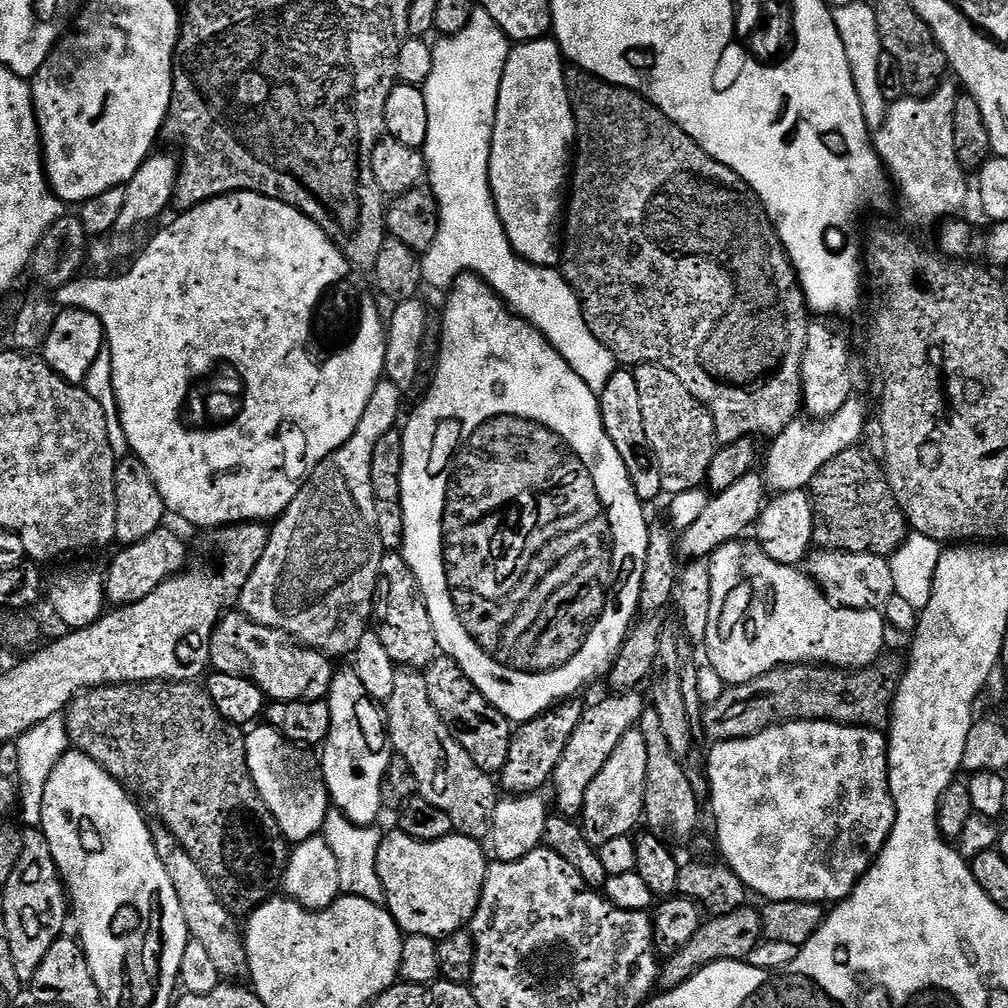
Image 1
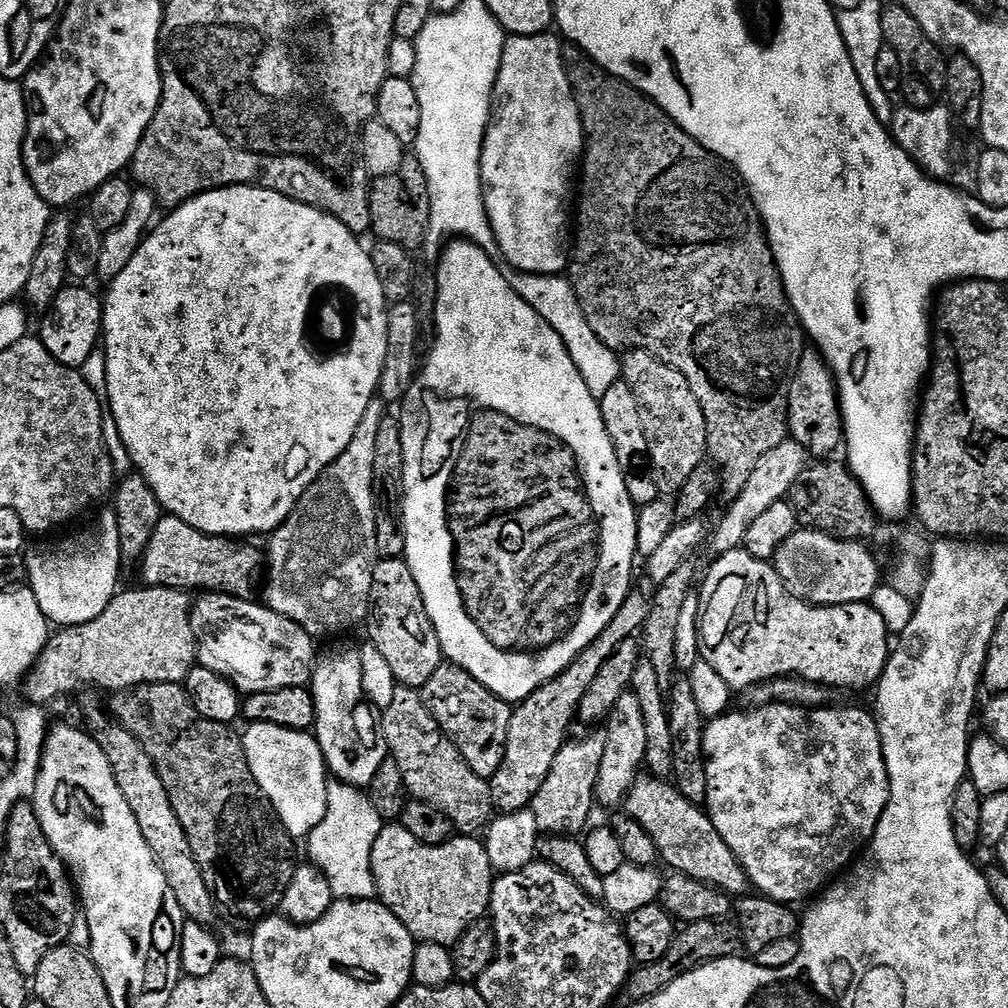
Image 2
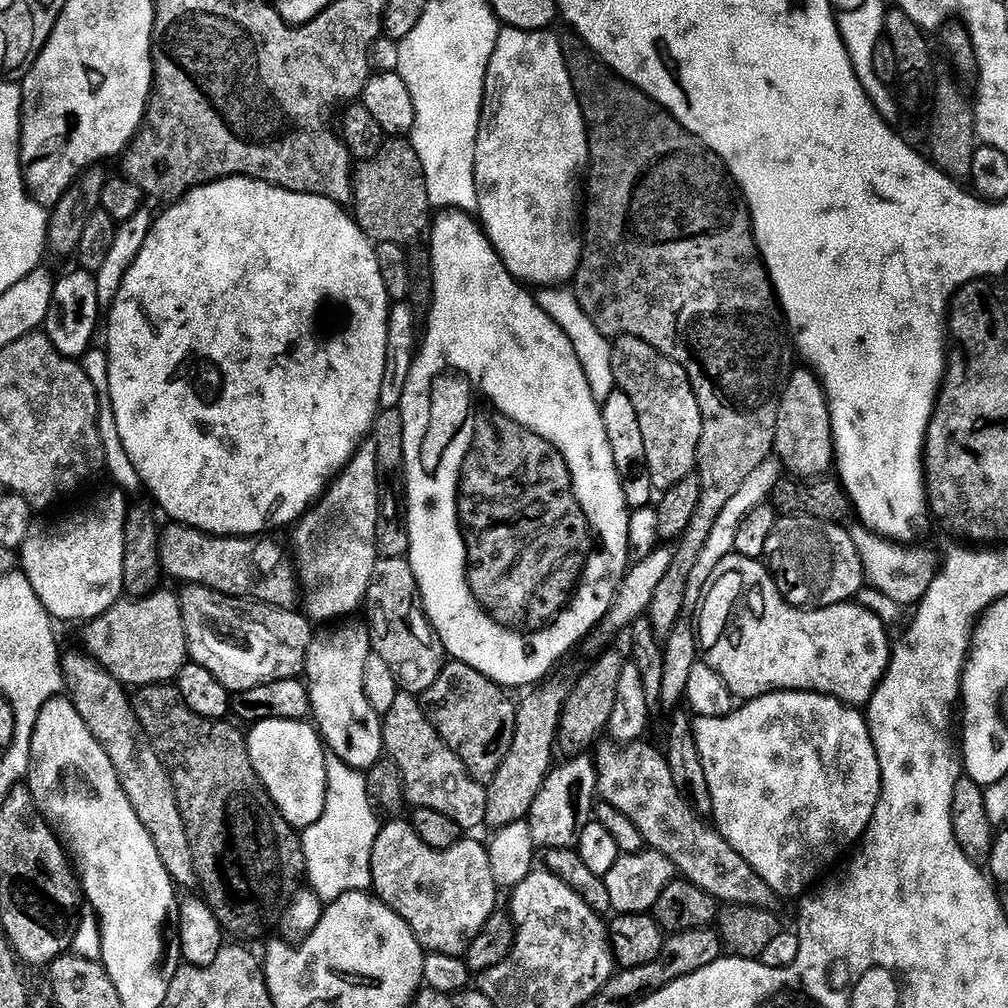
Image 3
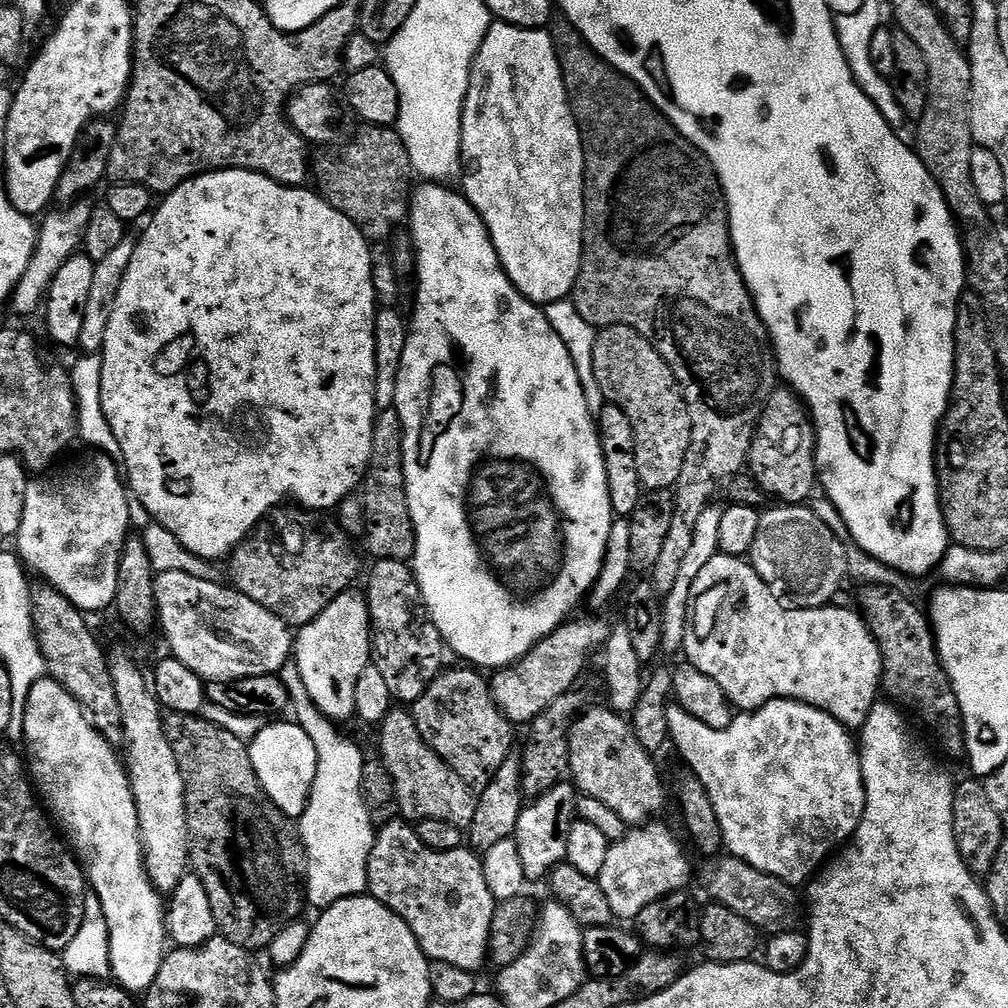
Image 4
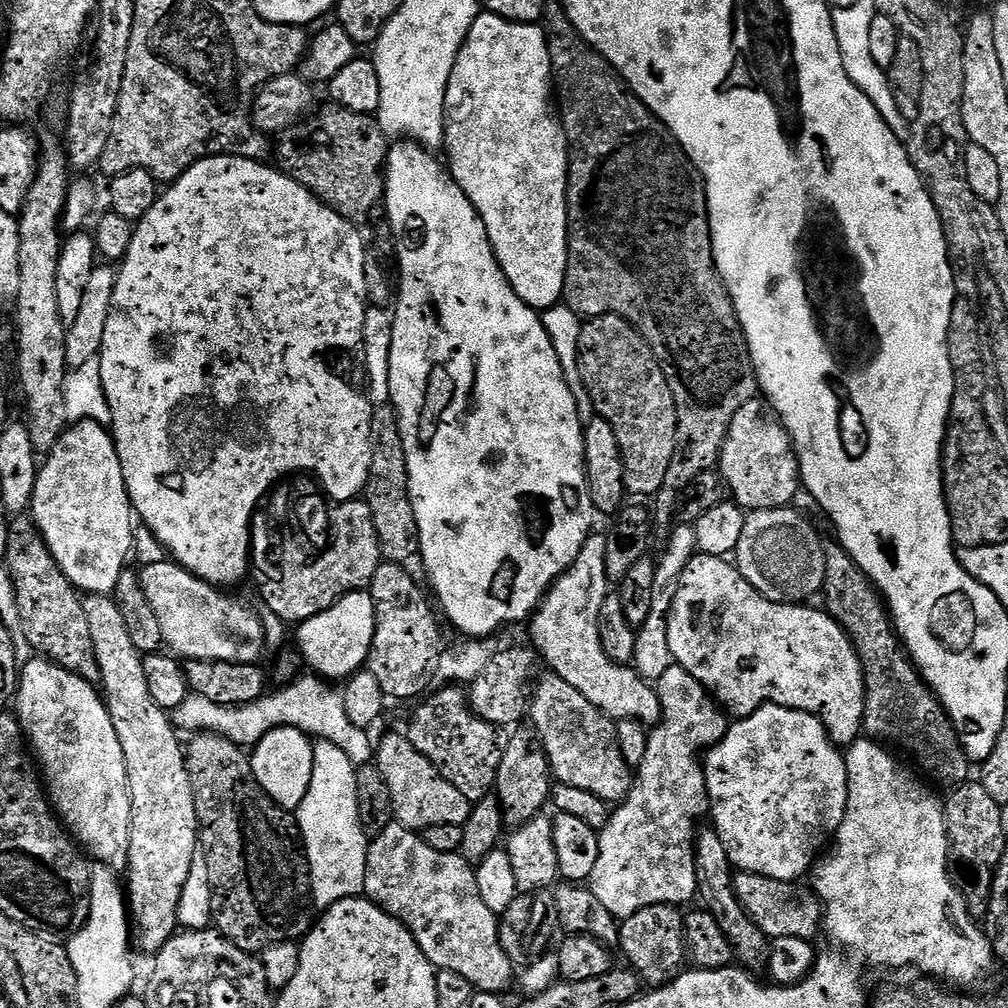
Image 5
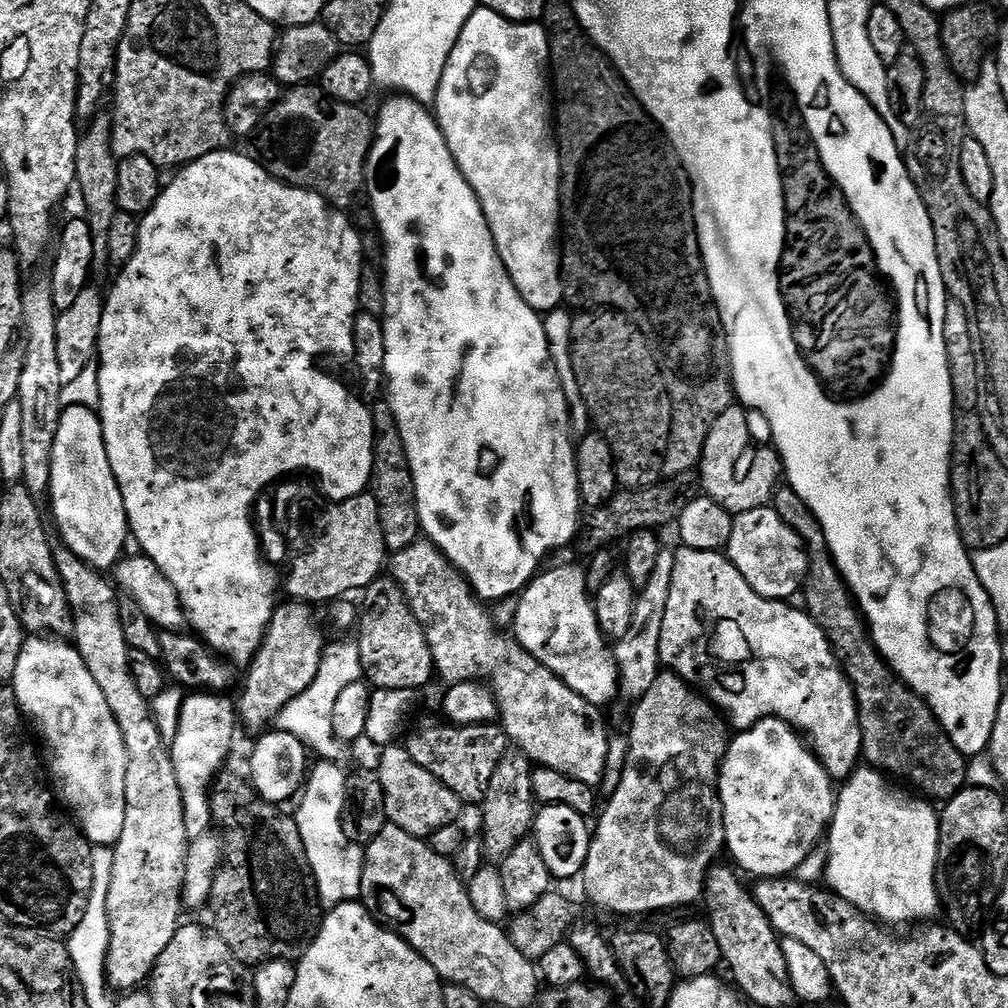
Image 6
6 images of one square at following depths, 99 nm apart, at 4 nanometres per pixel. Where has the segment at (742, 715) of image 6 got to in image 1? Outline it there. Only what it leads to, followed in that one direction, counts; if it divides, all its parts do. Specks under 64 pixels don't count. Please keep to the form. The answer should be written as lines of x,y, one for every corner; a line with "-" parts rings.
748,538
731,540
726,546
722,546
716,552
712,553
707,561
710,572
710,620
706,628
705,640
703,647
708,648
707,663
714,670
718,670
718,674
722,674
725,685
745,684
754,678
758,678
762,674
772,672
776,668
782,668
789,664
831,664
833,668
865,668
871,664
875,664
880,659
884,648
884,630
886,631
885,617
881,615
875,608
841,608
839,604
832,603
824,594
824,589
808,575
807,571
801,570
799,567
783,564
782,562
774,562
774,558
770,558
770,554
766,554
760,549
759,544

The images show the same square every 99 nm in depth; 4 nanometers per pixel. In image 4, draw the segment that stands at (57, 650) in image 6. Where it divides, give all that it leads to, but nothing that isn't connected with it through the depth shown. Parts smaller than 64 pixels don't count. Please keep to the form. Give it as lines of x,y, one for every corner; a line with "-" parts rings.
51,678
34,682
29,692
25,704
23,746
28,751
26,768
39,799
53,817
56,815
64,823
63,835
70,844
72,839
71,847
79,859
91,891
101,900
106,924
109,926
111,975
115,983
126,992
147,993
154,978
158,978
158,970
166,955
164,943
168,944
170,937
165,901
150,882
144,865
144,843
140,841
138,810
128,768
122,763
121,757
120,760
116,757
116,752
112,749
115,748
113,741
106,739
89,722
78,701
57,680

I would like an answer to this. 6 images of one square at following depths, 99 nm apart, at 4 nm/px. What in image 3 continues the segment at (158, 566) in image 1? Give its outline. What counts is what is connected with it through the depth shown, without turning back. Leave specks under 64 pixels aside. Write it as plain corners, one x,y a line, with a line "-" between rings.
175,522
169,523
160,534
160,567
165,573
168,572
176,580
181,580
181,585
195,586
197,588
209,588
215,592
222,593
223,596
238,596
247,598
253,602
268,605
269,608
283,608
285,610
292,610
297,607
296,599
300,600
302,596
301,589
298,587
298,572
291,563
272,565
272,544
268,538
241,538
239,536
209,536
206,532
200,532
196,528
188,528
184,524
177,524

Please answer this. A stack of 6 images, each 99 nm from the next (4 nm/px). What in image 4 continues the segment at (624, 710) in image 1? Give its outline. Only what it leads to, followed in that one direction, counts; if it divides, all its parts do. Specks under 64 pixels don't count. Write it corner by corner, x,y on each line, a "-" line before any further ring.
561,782
546,794
525,803
518,818
514,839
518,856
522,860
525,881
543,881
553,869
568,859
566,842
570,836
570,826
578,819
576,814
577,789
571,783

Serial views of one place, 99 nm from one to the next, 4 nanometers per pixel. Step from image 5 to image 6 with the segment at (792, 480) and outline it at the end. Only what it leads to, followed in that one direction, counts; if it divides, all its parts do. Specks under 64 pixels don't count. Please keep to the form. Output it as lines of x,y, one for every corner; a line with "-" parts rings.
733,406
719,416
710,430
698,465
699,475
704,475
703,491
733,514
771,505
782,484
780,453
772,446
763,448
760,444
752,444
747,415
743,407

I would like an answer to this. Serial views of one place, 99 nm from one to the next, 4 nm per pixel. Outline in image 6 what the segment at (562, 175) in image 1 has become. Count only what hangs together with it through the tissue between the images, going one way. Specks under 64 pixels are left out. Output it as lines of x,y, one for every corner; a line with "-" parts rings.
477,6
470,14
466,26
462,26
462,34
458,34
458,42
454,50
450,50
450,58
446,62
446,70
442,70
442,82
436,91
434,101
434,115
440,128
444,131
446,142
458,162
464,177
470,182
474,194
480,199
482,210
488,219
492,237
496,243
498,254
516,283
516,288
524,295
532,309
541,314
553,312
555,308
565,303
564,273
562,271
562,197
560,194
560,146
558,132
554,127
554,92
550,87
550,61
552,59
552,45
547,28
540,22
521,22
508,20
494,10

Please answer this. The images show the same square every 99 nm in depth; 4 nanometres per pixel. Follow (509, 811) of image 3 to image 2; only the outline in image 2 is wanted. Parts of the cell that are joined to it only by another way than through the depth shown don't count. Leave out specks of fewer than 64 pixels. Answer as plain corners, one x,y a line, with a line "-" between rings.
633,590
626,602
622,602
622,610
616,615
614,622
610,622
610,626
606,626
606,630
602,630
602,634
598,634
598,638
578,658
574,658
571,666
513,707
510,730
507,731
506,754
502,766
489,780
492,807
497,813
515,813
531,805
542,782
546,780
558,751
567,743
570,734
568,728
579,713
582,697
590,688
590,682
594,682
598,670
606,666
614,650
618,650
622,642
633,639
643,629
651,605
647,591

